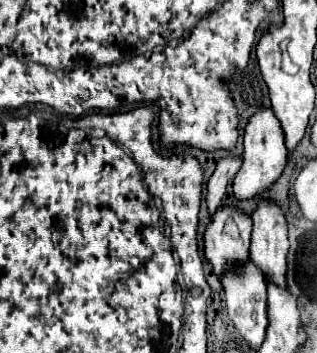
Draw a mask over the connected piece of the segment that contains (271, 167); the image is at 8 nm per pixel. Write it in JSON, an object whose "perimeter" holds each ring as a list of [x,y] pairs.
{"perimeter":[[[261,109],[253,113],[245,125],[245,137],[243,137],[243,165],[235,175],[233,191],[239,199],[245,197],[257,197],[265,193],[271,183],[277,181],[277,177],[283,173],[283,167],[287,163],[287,147],[283,141],[283,129],[279,119],[275,117],[273,109]]]}

